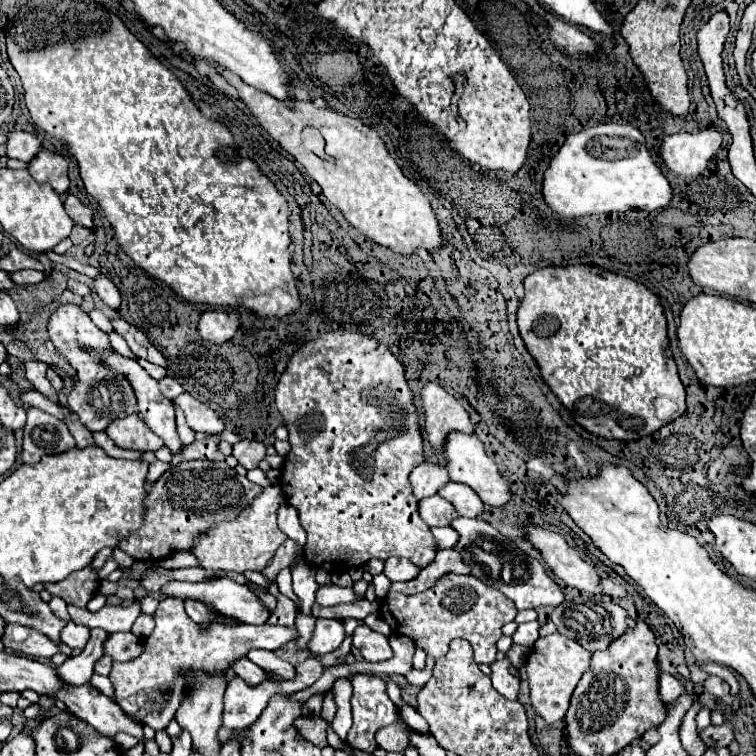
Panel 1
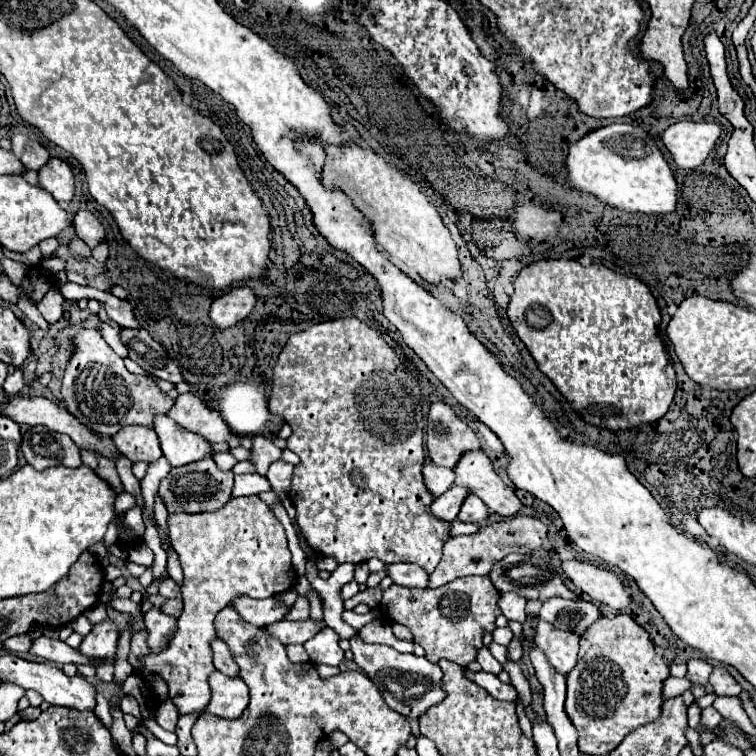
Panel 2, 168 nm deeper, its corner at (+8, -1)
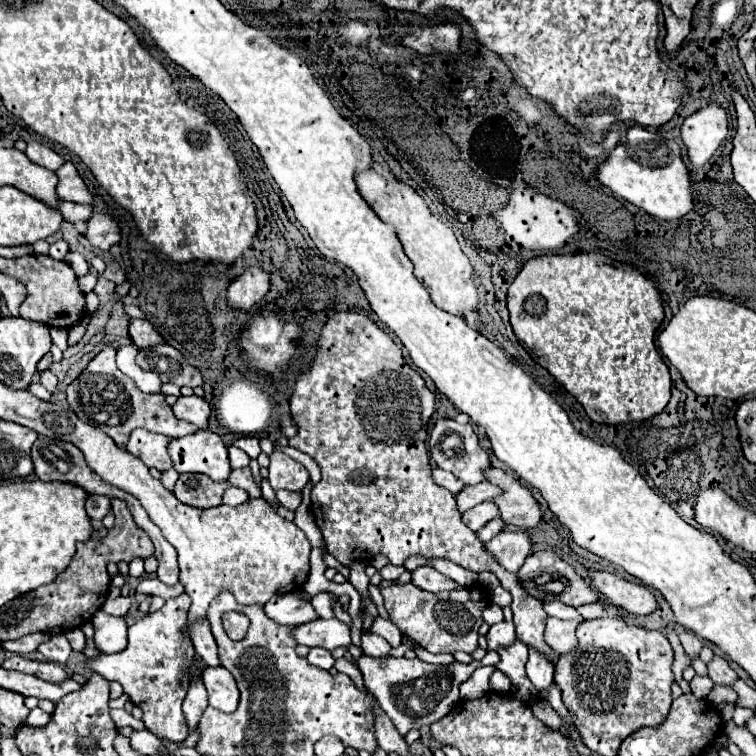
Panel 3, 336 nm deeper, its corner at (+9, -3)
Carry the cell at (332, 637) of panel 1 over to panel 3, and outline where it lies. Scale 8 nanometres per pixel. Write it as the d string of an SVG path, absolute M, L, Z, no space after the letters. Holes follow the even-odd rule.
M311 648L307 660L309 660L313 666L321 668L321 670L331 670L331 666L333 666L333 662L335 662L333 656L331 656L331 652L325 650L325 648Z

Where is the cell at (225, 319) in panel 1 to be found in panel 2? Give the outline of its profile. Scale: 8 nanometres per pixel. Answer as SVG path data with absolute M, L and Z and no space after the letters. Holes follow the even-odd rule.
M234 288L228 294L216 298L210 306L210 320L216 328L226 330L240 324L254 308L256 296L250 288Z

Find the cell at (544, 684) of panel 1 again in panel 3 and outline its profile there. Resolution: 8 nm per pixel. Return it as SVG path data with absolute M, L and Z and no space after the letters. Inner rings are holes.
M547 618L545 624L545 642L551 646L553 652L565 654L577 646L575 636L577 620L559 620L559 618Z

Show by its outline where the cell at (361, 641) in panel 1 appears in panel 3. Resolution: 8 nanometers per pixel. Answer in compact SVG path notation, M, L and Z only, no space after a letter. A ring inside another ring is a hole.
M487 652L483 660L473 660L469 664L453 662L449 666L435 666L427 664L419 658L407 660L407 658L371 658L361 656L357 666L363 672L367 690L375 696L379 706L385 710L385 714L393 720L395 728L401 736L405 736L413 728L421 728L427 724L433 724L435 720L441 720L451 712L453 704L459 702L459 686L469 680L469 676L481 668L481 666L493 666L499 660L497 652Z

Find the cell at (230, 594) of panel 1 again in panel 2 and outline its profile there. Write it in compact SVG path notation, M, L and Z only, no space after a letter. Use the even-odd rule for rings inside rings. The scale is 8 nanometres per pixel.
M234 598L230 602L232 608L236 608L236 612L244 618L244 622L252 624L252 626L266 626L272 622L278 622L286 616L288 608L278 602L276 598L266 598L266 600L256 600L256 598Z

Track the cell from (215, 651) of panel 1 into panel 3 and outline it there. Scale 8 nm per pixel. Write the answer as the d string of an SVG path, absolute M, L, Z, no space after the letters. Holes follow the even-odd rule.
M317 618L313 622L301 624L295 630L295 638L297 638L299 644L321 646L321 648L327 648L327 650L333 650L333 648L339 648L339 646L341 648L351 646L349 626L339 622L337 618L331 618L331 620Z

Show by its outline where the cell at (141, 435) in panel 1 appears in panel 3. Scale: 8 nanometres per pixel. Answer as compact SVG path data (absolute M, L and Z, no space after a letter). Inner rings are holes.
M133 430L127 450L139 460L143 460L143 464L147 464L149 468L157 468L163 472L173 466L169 452L167 452L169 442L171 440L163 434L155 434L147 430Z

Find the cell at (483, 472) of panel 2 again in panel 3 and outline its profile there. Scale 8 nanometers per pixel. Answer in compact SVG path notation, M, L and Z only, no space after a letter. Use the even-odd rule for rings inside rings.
M489 468L487 480L499 484L505 490L501 496L493 498L493 502L501 510L501 518L505 520L505 524L519 526L523 530L531 530L541 524L543 512L539 508L539 502L533 498L527 486L515 480L513 474L507 474L497 468Z

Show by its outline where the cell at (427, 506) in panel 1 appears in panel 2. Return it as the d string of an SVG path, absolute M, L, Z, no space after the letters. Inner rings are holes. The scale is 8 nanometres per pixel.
M454 484L442 496L438 496L438 498L432 500L432 506L430 506L432 514L436 518L440 518L440 520L446 520L446 522L456 520L456 516L460 512L460 506L462 506L462 502L466 498L466 494L468 494L468 490L464 490L462 486L456 486Z

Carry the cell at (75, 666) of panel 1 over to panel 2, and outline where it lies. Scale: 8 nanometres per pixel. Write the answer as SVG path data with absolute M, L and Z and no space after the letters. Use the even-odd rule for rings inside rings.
M104 620L90 630L90 634L82 640L78 650L80 650L80 654L84 654L86 658L92 658L92 660L112 658L116 652L118 636L120 634L118 634L116 624L112 620Z

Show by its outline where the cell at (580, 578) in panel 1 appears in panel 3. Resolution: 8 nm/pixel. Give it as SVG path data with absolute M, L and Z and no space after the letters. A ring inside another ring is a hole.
M589 572L591 582L597 592L617 608L623 608L631 614L651 614L657 610L657 598L651 588L643 584L617 578L609 572Z

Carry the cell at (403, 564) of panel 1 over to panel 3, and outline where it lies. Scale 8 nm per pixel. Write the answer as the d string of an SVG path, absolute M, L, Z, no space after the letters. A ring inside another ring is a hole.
M425 566L413 570L413 584L417 588L421 588L421 590L427 590L427 592L441 592L441 590L461 588L457 582L453 582L447 576L443 576L435 568L425 568Z

